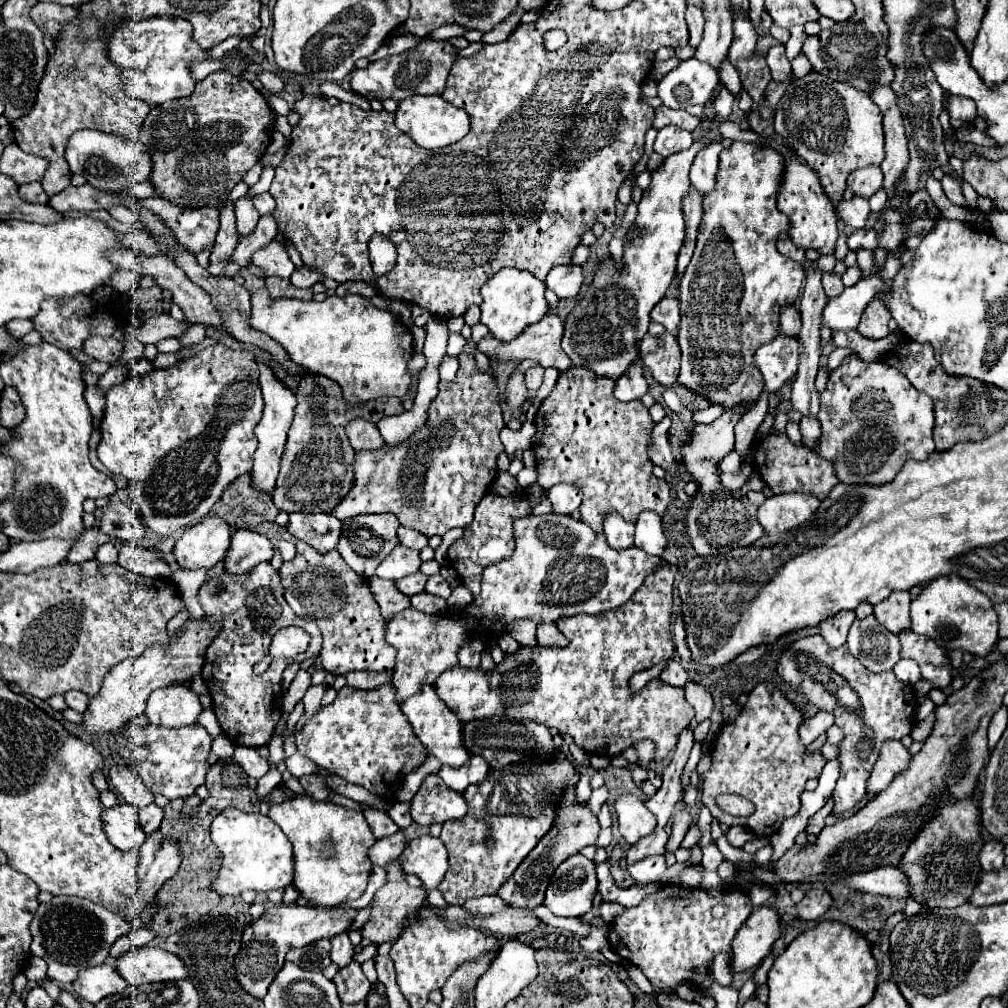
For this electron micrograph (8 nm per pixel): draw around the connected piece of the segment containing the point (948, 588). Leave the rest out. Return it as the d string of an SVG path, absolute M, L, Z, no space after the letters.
M955 575L937 577L931 585L923 587L919 597L911 601L911 629L933 637L947 651L961 649L973 653L975 657L985 657L999 639L999 621L989 597L985 597L969 581Z

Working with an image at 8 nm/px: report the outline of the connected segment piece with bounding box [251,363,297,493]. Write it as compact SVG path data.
M259 363L259 383L261 383L261 391L263 391L263 399L265 399L265 409L263 409L263 419L259 421L259 425L255 427L255 437L259 439L259 447L253 455L253 487L259 491L273 491L275 487L275 479L279 473L279 461L281 461L281 453L287 441L287 429L291 427L293 421L293 409L295 409L295 393L277 379L275 371L267 365L267 363Z

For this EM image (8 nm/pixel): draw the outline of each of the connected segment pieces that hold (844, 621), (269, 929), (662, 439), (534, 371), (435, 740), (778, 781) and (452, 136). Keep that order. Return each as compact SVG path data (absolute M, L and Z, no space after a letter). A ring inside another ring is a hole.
M839 611L835 613L835 617L827 617L827 621L819 623L819 633L825 637L829 647L837 649L845 645L847 631L853 621L855 621L855 611Z
M275 905L267 907L265 913L253 921L243 933L243 947L235 959L237 979L245 991L253 997L265 997L267 987L285 963L285 955L293 947L309 945L317 939L331 939L339 933L349 931L359 909L355 907L309 907L309 905Z
M665 415L665 419L653 427L653 443L649 447L649 457L655 465L663 467L671 475L677 475L681 461L673 455L673 449L667 441L667 429L669 427L671 427L671 417L669 415Z
M541 365L529 367L529 369L525 371L525 383L527 383L527 387L533 389L533 391L539 389L541 383L543 383L543 373L545 373L545 369L543 369Z
M423 685L421 693L409 697L401 703L401 711L407 715L413 733L417 739L425 745L427 755L441 761L441 765L449 765L453 769L459 769L469 757L469 749L463 745L463 723L457 719L457 715L447 709L447 705L435 695L435 689L431 685Z
M759 683L749 693L749 701L739 717L733 723L725 723L719 731L719 739L711 749L711 769L701 775L701 799L713 817L727 825L743 825L759 837L769 837L779 831L781 821L799 811L799 795L805 791L805 783L819 777L825 765L819 753L805 755L805 745L799 741L797 733L801 721L801 713L769 683ZM723 793L743 795L755 805L755 811L747 817L733 817L721 811L715 799Z
M413 95L413 97L399 101L399 107L395 111L395 125L399 131L409 135L419 147L437 149L437 147L447 147L459 141L463 135L467 135L469 117L463 109L457 109L451 103L443 101L441 95L431 95L431 97Z

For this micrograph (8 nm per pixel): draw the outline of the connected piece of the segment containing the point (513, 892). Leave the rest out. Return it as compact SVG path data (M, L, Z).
M567 787L563 791L561 801L557 803L557 817L555 817L555 825L551 827L551 831L547 831L547 837L543 837L535 849L523 859L523 863L519 865L519 869L515 871L515 875L511 877L511 881L507 881L501 889L499 889L499 897L503 901L507 901L513 907L537 907L543 903L547 885L549 885L549 877L551 873L555 873L555 869L573 853L579 853L583 847L587 845L595 845L597 843L597 835L599 835L601 827L597 821L597 815L589 809L587 803L579 803L577 801L577 791L575 787Z

